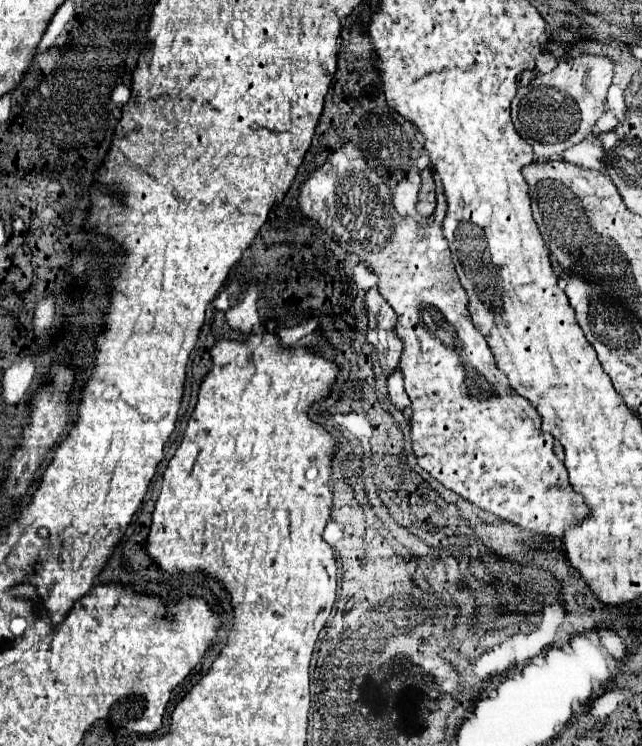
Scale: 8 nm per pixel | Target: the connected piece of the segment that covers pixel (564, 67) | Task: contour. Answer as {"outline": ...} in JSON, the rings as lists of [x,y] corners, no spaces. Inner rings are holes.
{"outline":[[[580,55],[570,57],[566,61],[558,61],[558,65],[550,73],[542,73],[528,87],[520,87],[518,95],[512,101],[512,123],[520,137],[524,137],[532,147],[536,159],[550,159],[554,155],[564,153],[572,145],[580,143],[588,133],[592,133],[598,117],[604,113],[606,91],[614,77],[614,61],[606,55]]]}

